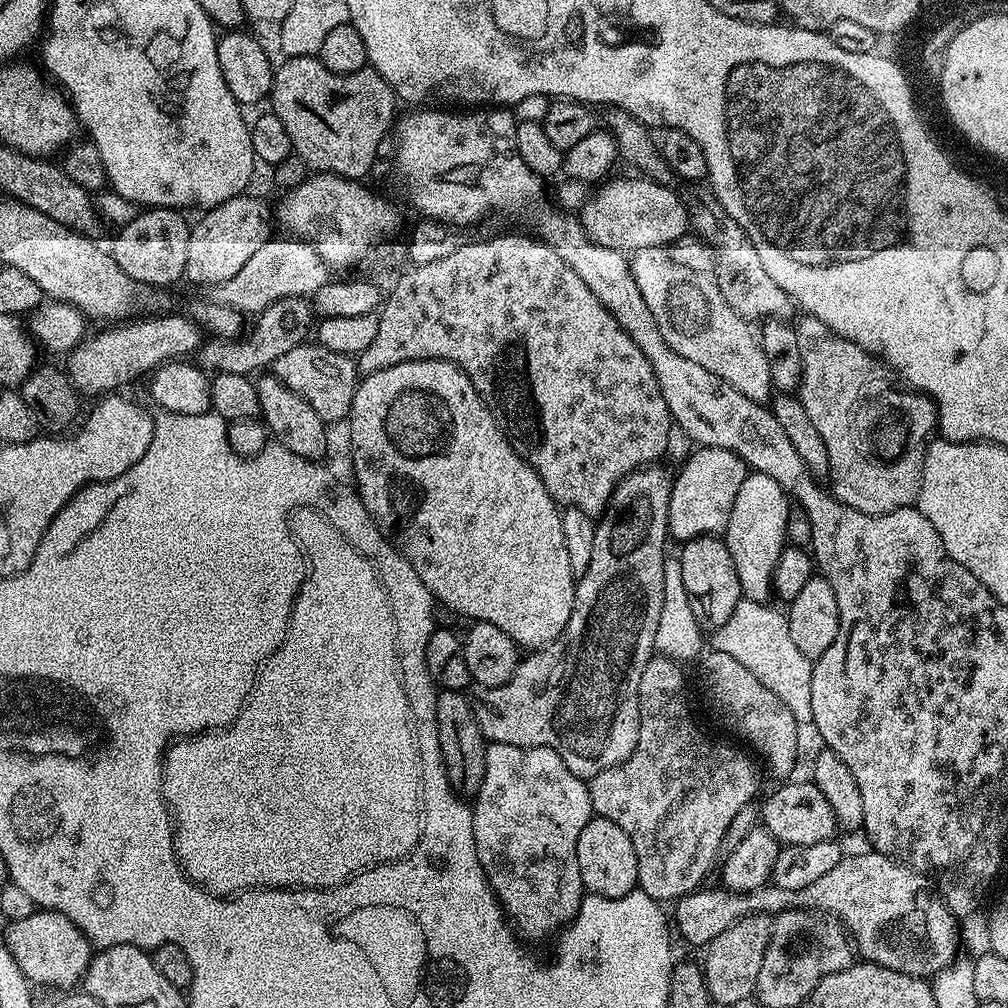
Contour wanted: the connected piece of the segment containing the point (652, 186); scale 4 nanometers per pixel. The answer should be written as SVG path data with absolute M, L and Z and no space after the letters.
M609 179L601 183L579 209L578 219L584 233L598 246L635 254L647 248L671 246L689 231L688 205L681 197L679 200L666 185L660 184L664 182L636 179L640 180Z

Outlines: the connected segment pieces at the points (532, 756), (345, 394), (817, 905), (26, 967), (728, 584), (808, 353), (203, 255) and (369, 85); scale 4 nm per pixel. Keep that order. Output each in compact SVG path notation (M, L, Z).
M488 744L486 774L479 792L474 797L474 807L472 808L474 846L478 850L478 862L482 866L484 877L490 882L493 894L499 900L501 908L504 909L504 915L508 917L513 929L521 937L527 938L529 936L532 940L540 940L543 936L550 935L551 932L553 934L559 933L576 916L576 912L580 909L580 901L586 895L586 889L578 870L578 854L576 853L578 850L578 834L582 834L586 822L592 819L593 815L587 783L568 769L566 762L562 762L562 758L557 752L549 748L523 748L509 744Z
M305 342L294 346L294 350L281 354L272 363L270 372L294 394L298 394L298 398L306 398L306 402L314 406L314 414L318 414L318 418L325 422L347 421L358 383L358 364L353 357L334 354L334 350L326 350L319 342Z
M867 850L868 852L860 852L857 856L845 855L838 862L838 866L834 866L834 870L829 870L822 878L817 878L811 886L805 886L803 890L782 890L775 886L765 886L754 890L753 892L729 892L723 886L717 888L708 888L709 886L701 886L696 891L681 896L679 900L675 901L674 908L676 908L676 920L674 916L674 928L680 931L680 936L688 944L700 944L699 946L707 946L713 943L718 934L722 934L722 930L730 930L730 926L734 926L734 922L738 922L747 916L755 916L757 914L779 914L790 908L803 908L805 910L815 910L820 914L827 914L829 917L835 918L846 929L857 953L860 952L865 961L869 964L877 964L878 966L886 966L890 970L898 970L902 974L910 974L911 976L918 976L921 978L931 978L944 968L948 968L952 961L957 959L958 952L956 947L960 944L960 936L956 933L956 924L958 924L957 917L952 915L952 911L945 906L944 901L940 898L940 893L935 891L933 885L930 883L929 877L923 872L918 872L914 868L909 868L906 864L901 864L898 860L893 860L890 856L884 856L882 853L875 850Z
M37 910L26 918L8 920L6 926L8 926L8 929L4 932L3 947L10 950L18 970L22 970L22 974L33 985L45 984L48 988L56 987L64 988L60 990L72 990L83 981L94 955L94 945L86 938L86 934L82 934L82 930L78 930L78 926L74 926L74 922L70 922L70 918L66 918L66 914Z
M719 535L696 536L693 540L683 541L684 548L678 553L678 559L682 566L682 586L686 586L686 594L690 598L690 610L694 610L694 618L698 618L698 626L705 633L716 632L726 622L730 622L730 614L734 614L736 608L741 607L742 595L739 586L738 573L734 568L734 561L730 558L730 551Z
M805 315L803 319L801 324L795 325L798 346L802 348L802 378L798 395L802 406L806 406L806 414L810 414L814 421L818 434L822 434L822 442L826 442L832 495L847 508L867 516L881 516L913 507L920 493L924 455L938 424L938 413L932 397L905 386L883 360L872 356L862 346L842 338L818 322L818 318Z
M241 194L218 206L209 208L201 215L204 217L197 224L191 225L192 233L190 234L188 253L186 254L186 270L184 271L184 275L189 281L192 279L196 284L215 286L234 278L234 274L238 274L238 270L242 270L243 264L270 239L268 220L270 224L274 216L273 209L267 208L258 197L252 195Z
M315 55L287 57L283 62L285 64L275 69L272 78L270 111L282 118L282 126L286 126L286 134L290 134L293 153L301 156L313 173L330 172L333 176L363 181L364 175L375 166L380 143L387 132L389 135L398 116L398 101L392 87L371 66L350 74L338 74L326 70Z

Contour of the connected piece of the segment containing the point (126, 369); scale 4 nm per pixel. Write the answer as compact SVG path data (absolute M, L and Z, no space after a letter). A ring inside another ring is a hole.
M152 314L147 318L136 318L119 326L108 326L97 336L89 335L73 348L67 357L66 371L76 391L89 392L92 398L101 394L112 394L124 390L131 380L147 377L161 364L170 360L195 357L202 343L202 329L195 320L184 316Z

